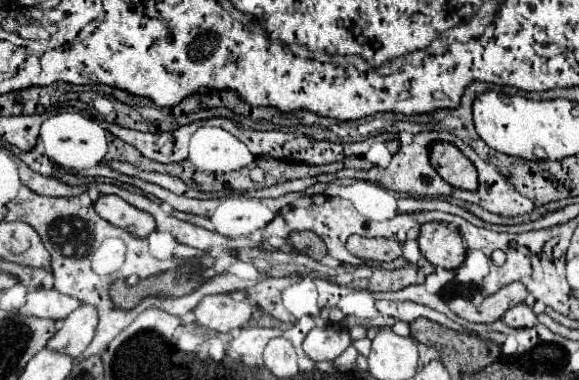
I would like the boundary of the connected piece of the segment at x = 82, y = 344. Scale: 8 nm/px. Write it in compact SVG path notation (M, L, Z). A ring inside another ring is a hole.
M81 305L63 321L63 327L53 335L53 339L49 339L47 347L53 351L79 357L93 341L97 323L97 309L93 305Z

